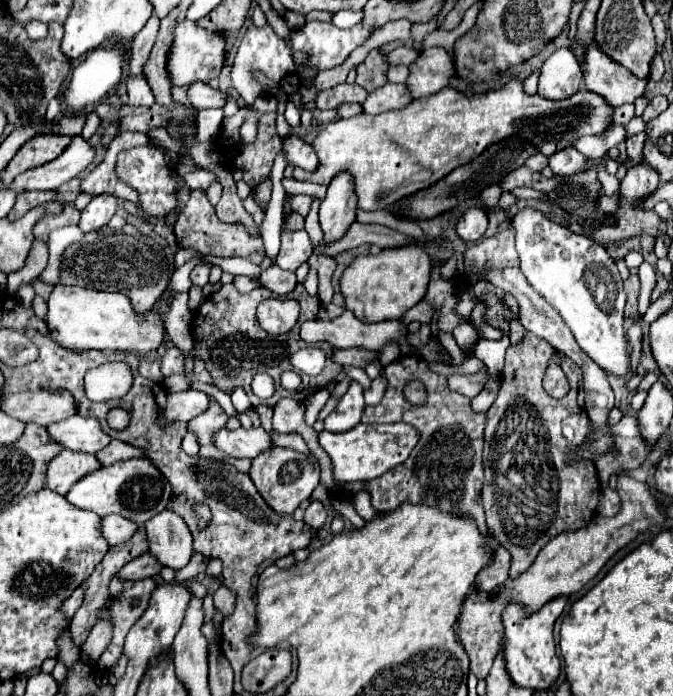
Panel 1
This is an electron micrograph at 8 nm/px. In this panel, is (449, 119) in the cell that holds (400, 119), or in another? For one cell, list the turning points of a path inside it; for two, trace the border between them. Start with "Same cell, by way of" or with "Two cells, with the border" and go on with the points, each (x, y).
Same cell, by way of (425, 115)

